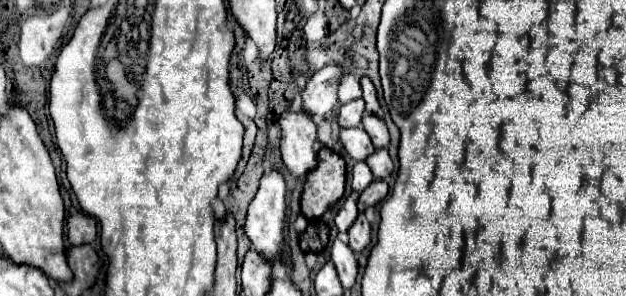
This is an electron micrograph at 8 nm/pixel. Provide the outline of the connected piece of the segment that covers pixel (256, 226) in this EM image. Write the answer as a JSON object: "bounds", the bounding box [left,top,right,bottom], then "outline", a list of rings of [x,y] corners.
{"bounds":[245,167,285,259],"outline":[[[269,167],[269,169],[265,169],[259,191],[249,205],[245,233],[251,239],[253,247],[265,259],[277,259],[281,255],[281,247],[283,247],[283,225],[285,225],[285,181],[283,181],[283,173],[277,167]]]}

